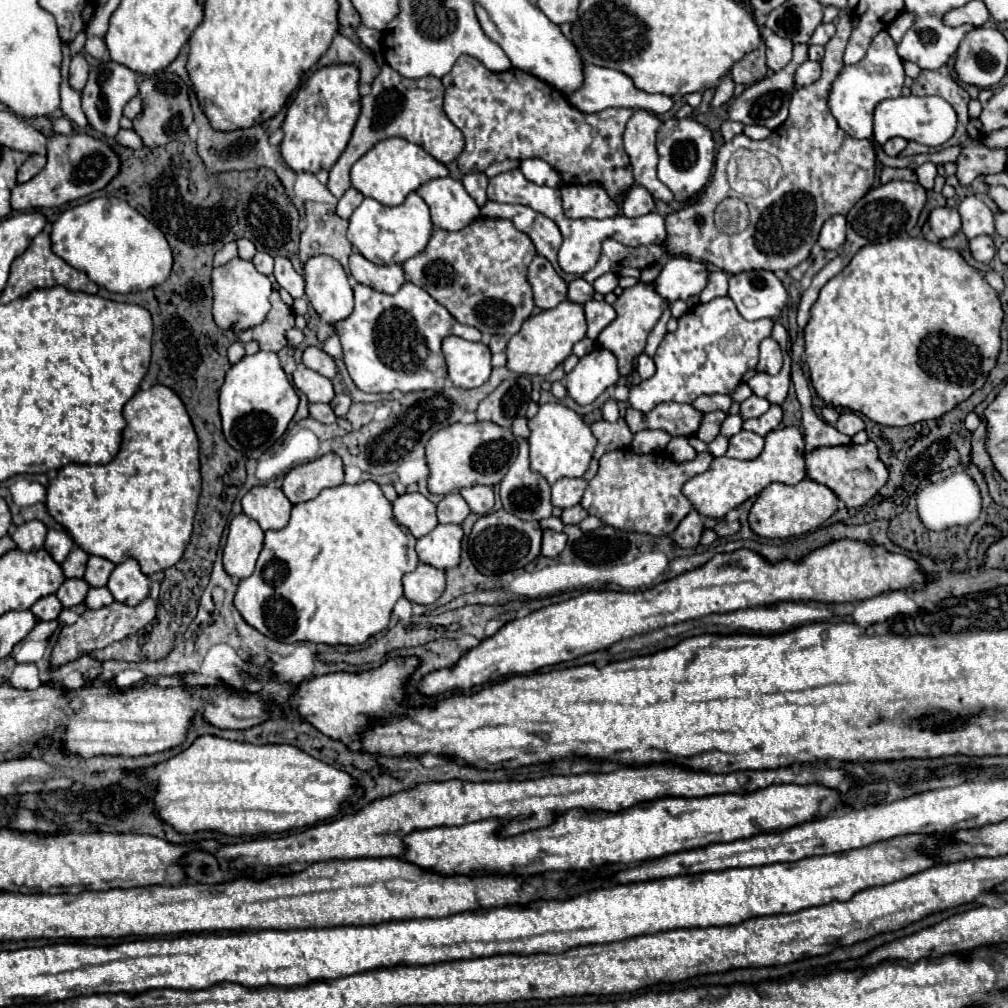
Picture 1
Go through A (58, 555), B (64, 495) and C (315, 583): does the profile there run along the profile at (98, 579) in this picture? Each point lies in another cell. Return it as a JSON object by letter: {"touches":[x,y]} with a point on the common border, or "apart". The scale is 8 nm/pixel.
{"A":"apart","B":{"touches":[103,557]},"C":"apart"}

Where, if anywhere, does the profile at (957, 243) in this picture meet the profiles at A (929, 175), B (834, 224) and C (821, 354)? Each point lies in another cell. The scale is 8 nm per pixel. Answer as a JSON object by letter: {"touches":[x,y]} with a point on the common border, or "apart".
{"A":"apart","B":"apart","C":{"touches":[960,255]}}

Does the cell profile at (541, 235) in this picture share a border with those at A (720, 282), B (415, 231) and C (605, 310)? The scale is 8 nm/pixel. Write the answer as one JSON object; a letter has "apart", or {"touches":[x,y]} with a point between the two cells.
{"A":"apart","B":"apart","C":"apart"}

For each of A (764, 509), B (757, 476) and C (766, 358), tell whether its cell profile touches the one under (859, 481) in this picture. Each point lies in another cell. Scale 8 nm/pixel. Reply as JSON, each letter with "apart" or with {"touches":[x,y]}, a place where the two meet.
{"A":{"touches":[826,487]},"B":{"touches":[804,465]},"C":"apart"}

